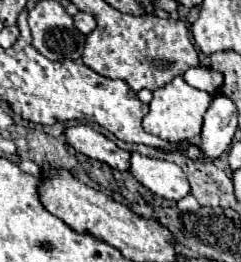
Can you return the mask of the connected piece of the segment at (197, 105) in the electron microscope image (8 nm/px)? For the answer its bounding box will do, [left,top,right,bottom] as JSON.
[143,77,211,143]

